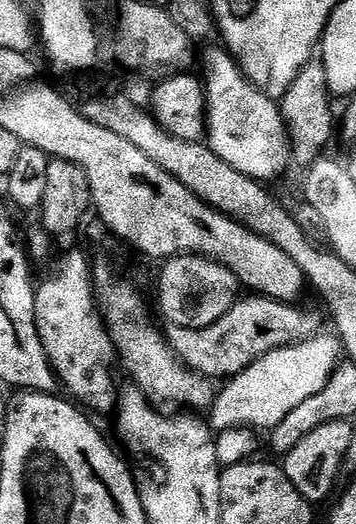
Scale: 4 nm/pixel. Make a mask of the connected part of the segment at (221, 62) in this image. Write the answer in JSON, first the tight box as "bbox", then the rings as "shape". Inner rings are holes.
{"bbox":[200,46,292,181],"shape":[[[225,46],[210,47],[201,52],[200,67],[206,70],[204,86],[206,89],[206,139],[208,146],[214,150],[220,161],[228,161],[232,169],[244,173],[259,181],[278,179],[286,171],[286,165],[292,161],[290,136],[286,133],[286,122],[282,120],[282,108],[275,100],[261,91],[256,84],[250,82],[244,72],[238,67],[233,55]]]}

